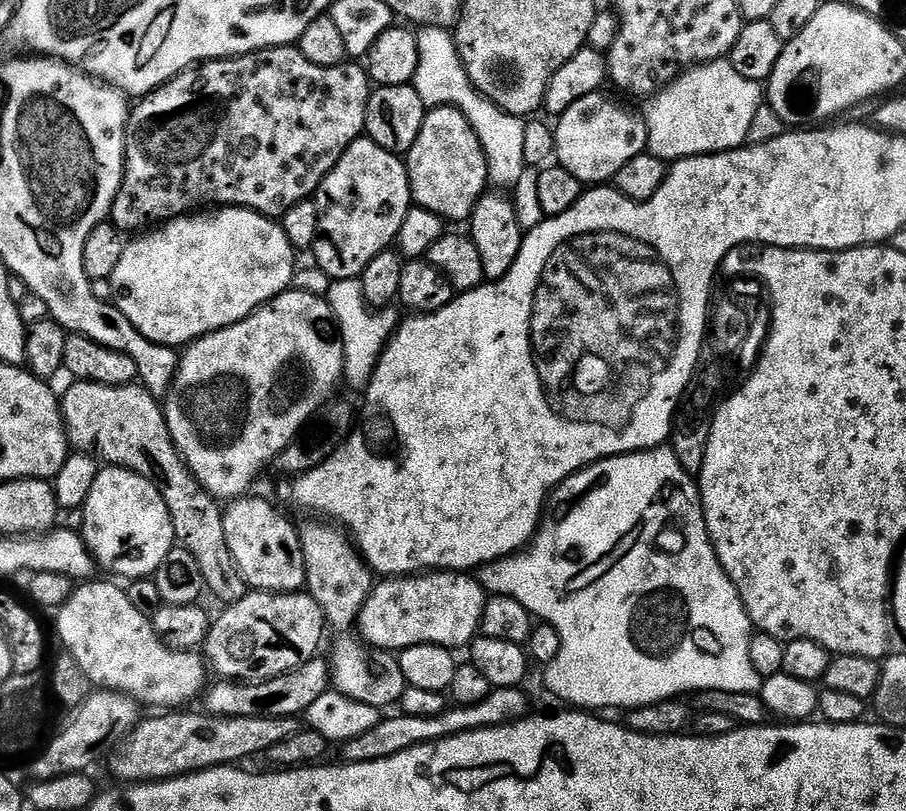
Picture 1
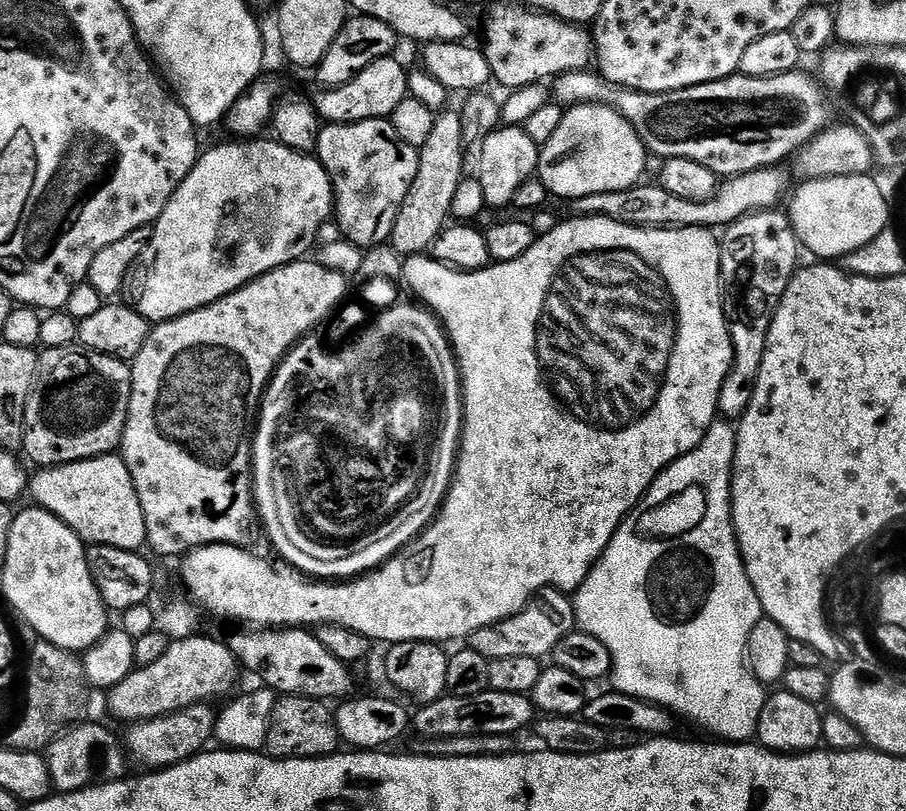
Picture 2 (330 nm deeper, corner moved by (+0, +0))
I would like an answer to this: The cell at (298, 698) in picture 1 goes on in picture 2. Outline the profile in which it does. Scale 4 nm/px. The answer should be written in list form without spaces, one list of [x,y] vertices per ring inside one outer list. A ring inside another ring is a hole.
[[[80,722],[56,737],[46,749],[46,759],[52,787],[57,793],[77,792],[94,784],[109,784],[111,780],[125,779],[130,765],[125,745],[108,728],[100,724]]]

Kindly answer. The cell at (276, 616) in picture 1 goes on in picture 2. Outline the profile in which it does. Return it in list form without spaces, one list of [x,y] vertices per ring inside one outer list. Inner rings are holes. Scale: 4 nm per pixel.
[[[208,702],[191,704],[189,708],[171,712],[168,716],[156,716],[153,720],[133,723],[126,736],[126,751],[133,761],[145,764],[145,769],[159,770],[181,764],[184,760],[205,751],[204,744],[214,736],[217,713]]]

